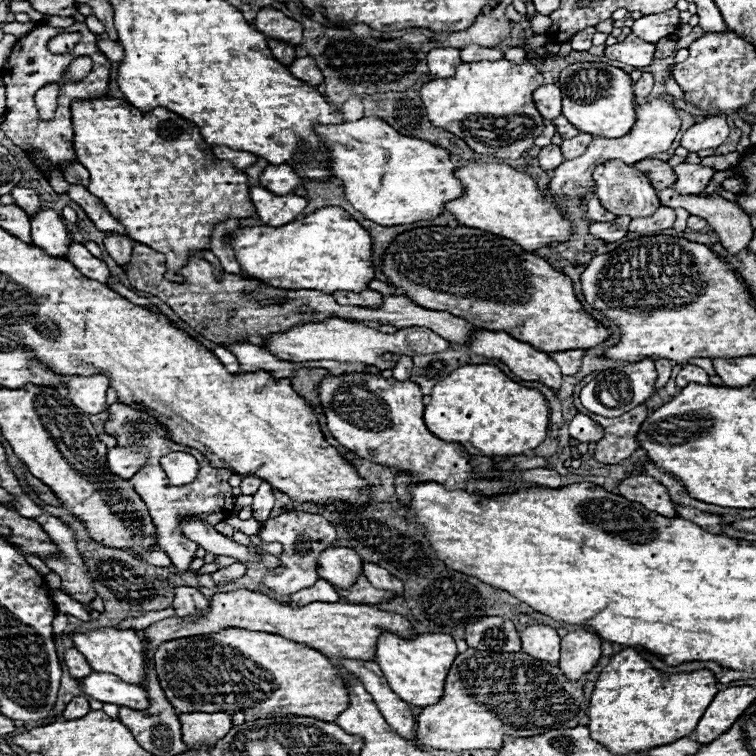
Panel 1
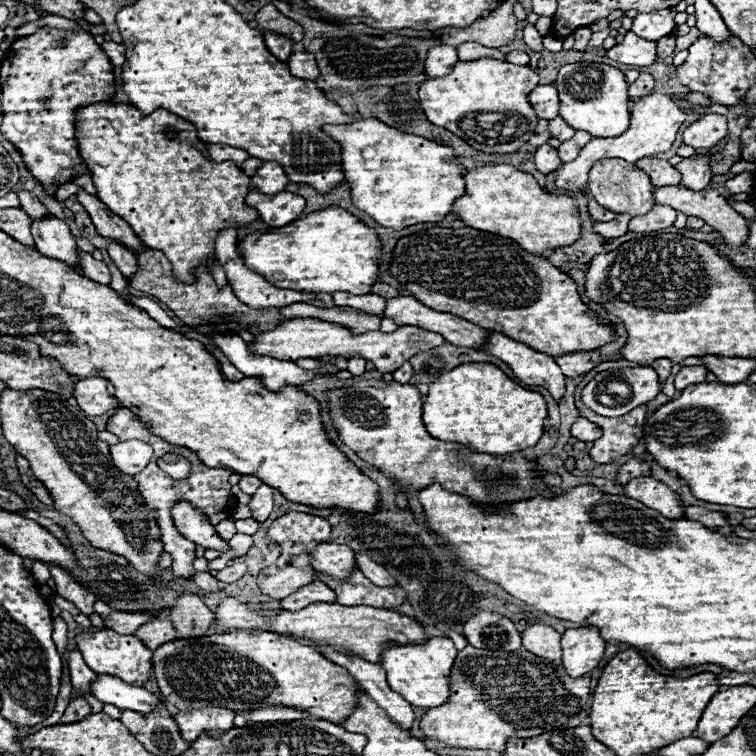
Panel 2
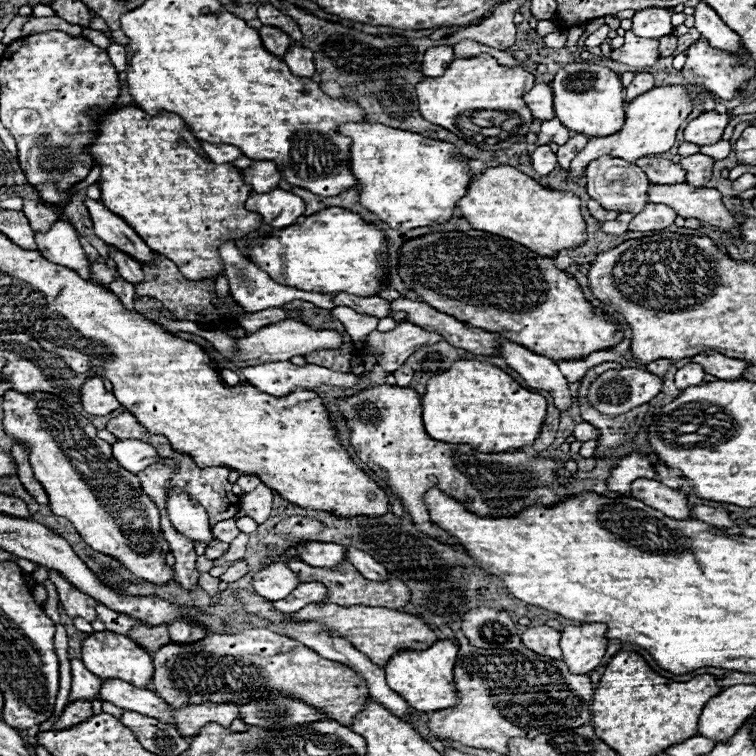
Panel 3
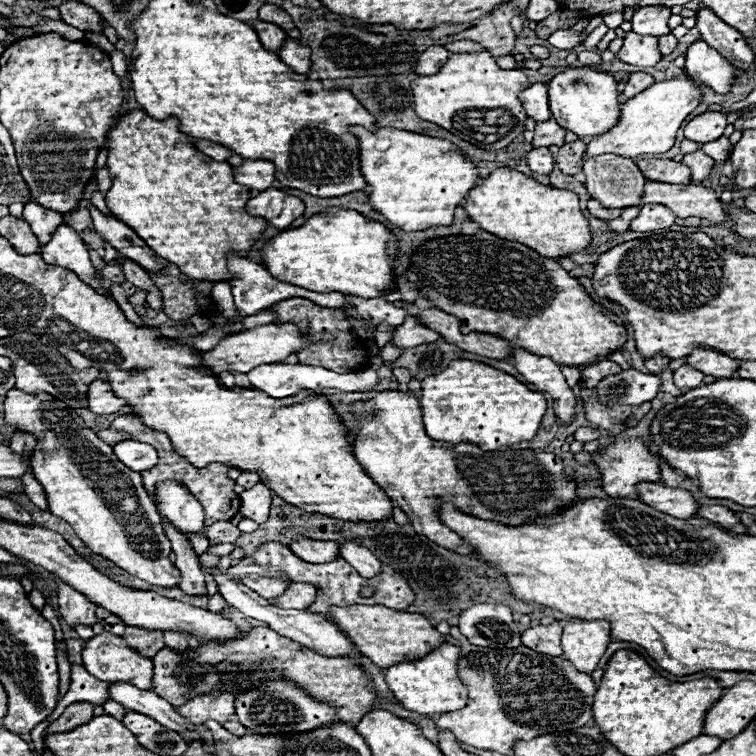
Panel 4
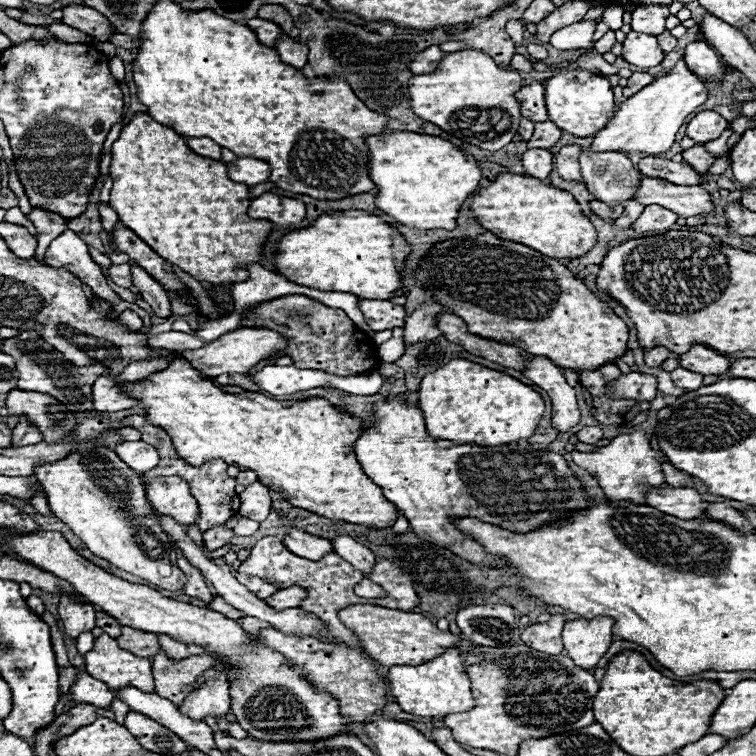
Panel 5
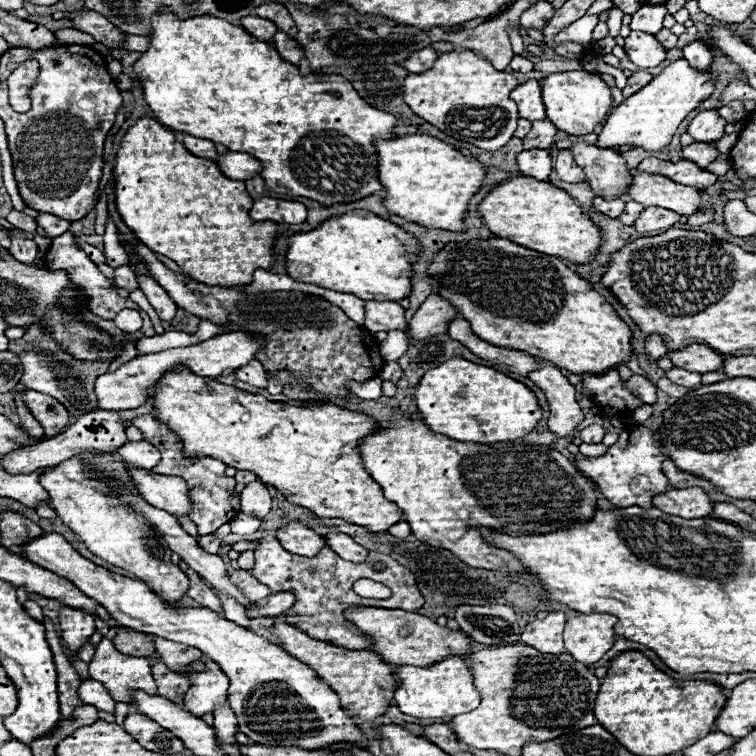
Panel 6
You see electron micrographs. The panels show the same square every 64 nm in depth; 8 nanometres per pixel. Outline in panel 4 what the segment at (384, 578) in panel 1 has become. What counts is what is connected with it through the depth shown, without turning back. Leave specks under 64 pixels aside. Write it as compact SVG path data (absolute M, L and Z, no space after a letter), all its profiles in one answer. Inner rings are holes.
M346 540L340 544L340 556L348 560L364 578L372 578L380 572L380 560L364 546L358 546L352 540Z

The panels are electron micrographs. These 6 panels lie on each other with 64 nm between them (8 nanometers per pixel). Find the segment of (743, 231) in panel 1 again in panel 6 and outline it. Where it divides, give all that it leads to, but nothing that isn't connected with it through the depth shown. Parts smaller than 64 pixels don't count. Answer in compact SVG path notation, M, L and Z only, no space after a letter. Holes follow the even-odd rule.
M640 170L632 172L632 182L626 194L644 206L660 206L674 210L680 216L692 216L700 208L700 192L696 188L676 184L660 174L644 174Z

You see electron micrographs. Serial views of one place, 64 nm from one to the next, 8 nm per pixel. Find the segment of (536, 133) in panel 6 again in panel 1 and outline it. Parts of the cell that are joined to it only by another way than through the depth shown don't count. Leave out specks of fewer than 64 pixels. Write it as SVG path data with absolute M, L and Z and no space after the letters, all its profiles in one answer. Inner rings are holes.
M560 116L560 118L554 118L552 120L552 124L556 126L556 130L558 130L558 134L562 136L562 140L568 140L568 138L574 138L576 134L580 134L564 116Z

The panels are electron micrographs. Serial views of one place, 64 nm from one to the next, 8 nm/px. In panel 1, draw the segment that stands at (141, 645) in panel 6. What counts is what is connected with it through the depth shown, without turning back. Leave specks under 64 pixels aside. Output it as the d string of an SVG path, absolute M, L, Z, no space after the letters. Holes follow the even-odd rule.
M234 590L226 594L214 594L212 606L208 608L208 614L196 622L182 622L178 618L166 618L150 624L140 634L148 638L148 646L154 650L162 642L184 638L184 636L196 636L196 634L212 634L216 630L224 628L248 628L256 632L270 632L284 636L288 640L294 640L298 644L306 644L328 658L354 658L354 660L374 660L376 656L376 644L384 630L392 630L400 638L414 638L418 632L414 626L400 614L394 612L382 612L376 606L368 604L346 604L346 602L312 602L308 606L292 608L288 604L280 604L264 594L256 594L250 590Z

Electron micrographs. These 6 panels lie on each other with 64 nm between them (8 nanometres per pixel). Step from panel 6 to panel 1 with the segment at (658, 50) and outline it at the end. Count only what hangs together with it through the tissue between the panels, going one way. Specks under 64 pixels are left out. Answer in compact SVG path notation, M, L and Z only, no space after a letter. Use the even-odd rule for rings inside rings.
M628 34L624 42L608 46L604 56L610 58L610 60L618 60L618 62L630 64L634 68L642 68L642 66L652 64L654 50L656 50L656 44L644 42L644 40L636 38L634 34Z

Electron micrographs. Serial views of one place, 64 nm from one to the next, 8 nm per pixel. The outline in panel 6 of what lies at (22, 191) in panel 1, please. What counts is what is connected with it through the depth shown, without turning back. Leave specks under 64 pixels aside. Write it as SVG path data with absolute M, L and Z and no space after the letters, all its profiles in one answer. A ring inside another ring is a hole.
M40 214L36 222L38 222L38 226L42 226L48 232L50 238L56 238L56 236L68 232L70 230L70 224L72 224L72 222L62 220L62 218L54 216L54 214Z

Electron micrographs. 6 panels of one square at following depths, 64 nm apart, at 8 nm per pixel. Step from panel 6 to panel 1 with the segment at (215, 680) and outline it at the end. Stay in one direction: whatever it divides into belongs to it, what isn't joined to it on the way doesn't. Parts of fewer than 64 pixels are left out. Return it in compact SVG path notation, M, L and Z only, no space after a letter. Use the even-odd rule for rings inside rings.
M224 712L180 714L178 720L182 724L182 740L188 744L188 748L194 748L202 742L214 744L216 740L224 738L232 728L232 716Z

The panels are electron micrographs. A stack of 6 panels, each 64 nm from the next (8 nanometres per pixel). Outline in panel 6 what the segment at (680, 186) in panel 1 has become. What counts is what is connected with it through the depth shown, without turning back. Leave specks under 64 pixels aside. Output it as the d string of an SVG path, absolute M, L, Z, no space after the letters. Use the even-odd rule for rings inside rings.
M694 142L690 146L684 146L682 148L682 154L684 154L686 160L692 160L700 168L706 168L710 162L716 160L718 150L712 144L708 144L708 142Z

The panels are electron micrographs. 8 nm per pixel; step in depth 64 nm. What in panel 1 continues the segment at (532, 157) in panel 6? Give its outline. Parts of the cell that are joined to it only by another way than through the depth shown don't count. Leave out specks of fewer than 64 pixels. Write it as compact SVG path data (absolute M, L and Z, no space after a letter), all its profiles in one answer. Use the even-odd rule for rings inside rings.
M554 144L544 146L544 148L540 150L540 154L538 154L540 168L546 170L546 172L548 172L548 170L554 170L556 166L560 166L562 160L564 160L564 158L562 158L562 154L560 154L560 148L554 146Z

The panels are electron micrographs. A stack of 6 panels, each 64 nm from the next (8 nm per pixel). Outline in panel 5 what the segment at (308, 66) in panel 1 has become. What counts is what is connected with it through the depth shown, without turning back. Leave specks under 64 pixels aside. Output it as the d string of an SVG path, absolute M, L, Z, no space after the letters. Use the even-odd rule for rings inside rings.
M280 34L278 40L276 40L276 50L282 58L282 62L286 64L292 64L294 68L302 68L306 64L306 58L308 58L308 48L296 40L292 40L290 36L286 34Z

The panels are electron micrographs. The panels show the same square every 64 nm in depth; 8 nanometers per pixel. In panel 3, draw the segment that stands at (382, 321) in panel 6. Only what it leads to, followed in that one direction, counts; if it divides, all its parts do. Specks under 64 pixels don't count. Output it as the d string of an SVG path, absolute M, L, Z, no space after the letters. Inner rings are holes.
M340 292L340 294L336 294L336 304L338 306L350 306L358 314L376 316L376 318L394 318L396 322L402 322L406 318L406 314L402 314L402 312L392 312L390 310L390 302L380 298L380 296L360 298L360 296L352 296L352 294Z

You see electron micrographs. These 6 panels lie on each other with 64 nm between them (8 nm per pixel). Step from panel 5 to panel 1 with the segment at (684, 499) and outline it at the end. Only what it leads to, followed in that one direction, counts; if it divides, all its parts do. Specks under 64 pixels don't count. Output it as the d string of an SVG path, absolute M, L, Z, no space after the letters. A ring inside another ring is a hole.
M630 476L620 484L620 494L632 502L644 504L648 510L658 512L666 518L676 516L676 504L672 502L666 486L656 482L652 476Z

